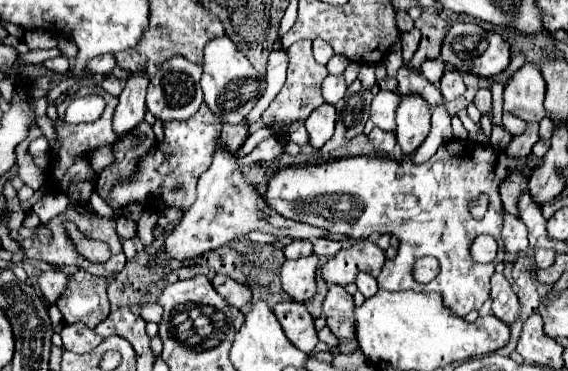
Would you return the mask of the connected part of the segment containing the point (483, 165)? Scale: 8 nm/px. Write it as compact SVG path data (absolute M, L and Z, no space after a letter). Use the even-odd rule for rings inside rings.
M452 139L422 165L414 165L410 159L398 163L378 157L346 157L324 165L292 165L280 169L268 183L266 205L270 211L288 219L346 237L360 239L374 233L396 235L400 239L398 254L384 263L376 279L380 289L438 292L452 313L464 317L486 303L490 295L490 277L494 275L496 265L504 259L504 243L500 237L502 201L498 185L512 169L520 167L524 175L530 175L540 163L542 159L536 159L534 155L518 161L504 151L484 147L478 141ZM480 193L490 195L490 209L482 221L476 221L468 213L468 201ZM480 233L492 235L498 244L495 261L488 264L476 263L470 257L470 245ZM426 255L434 255L440 261L439 274L427 285L414 281L412 275L416 259Z

